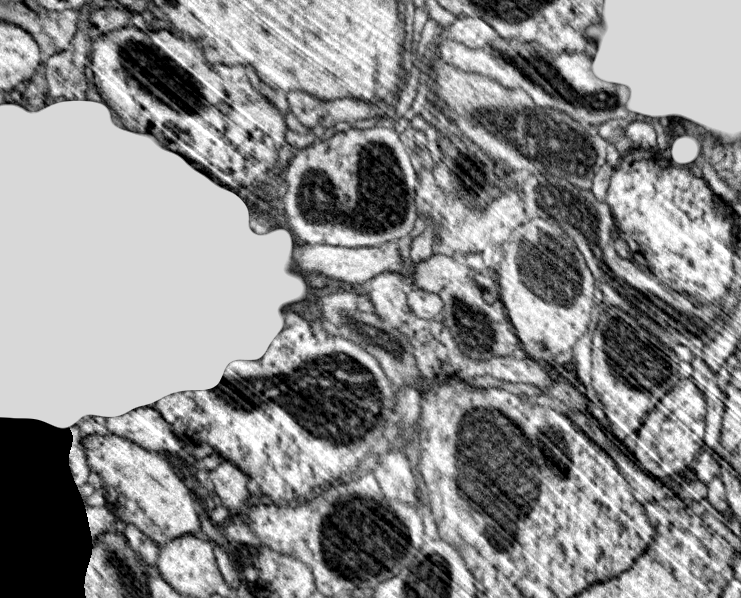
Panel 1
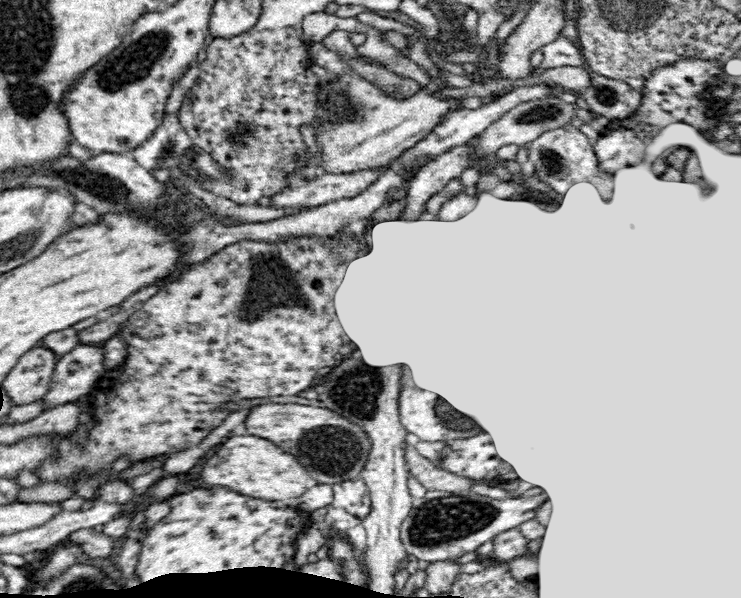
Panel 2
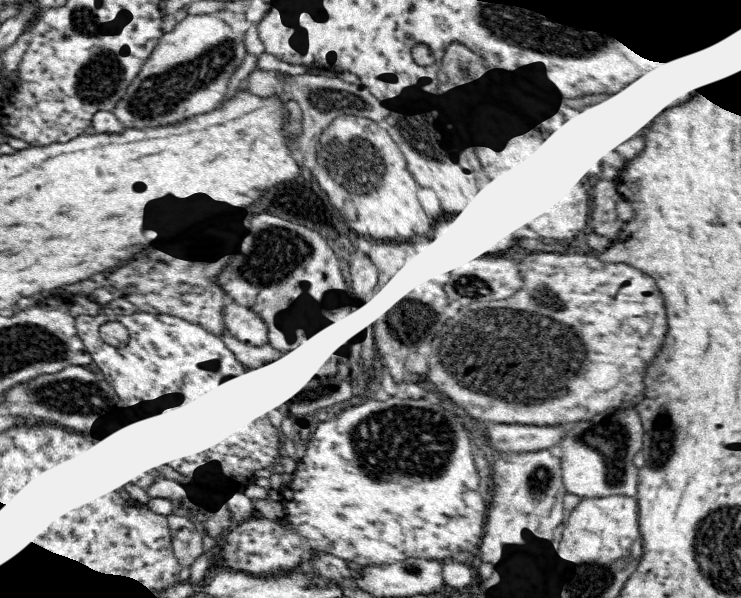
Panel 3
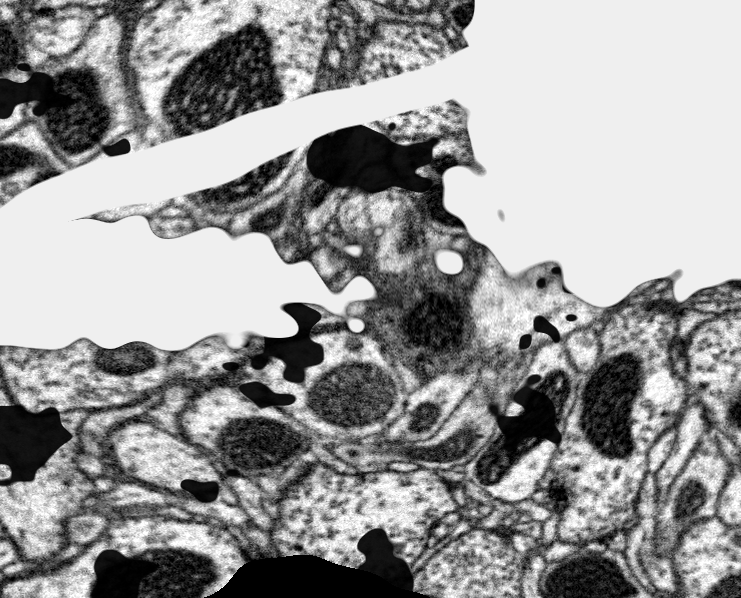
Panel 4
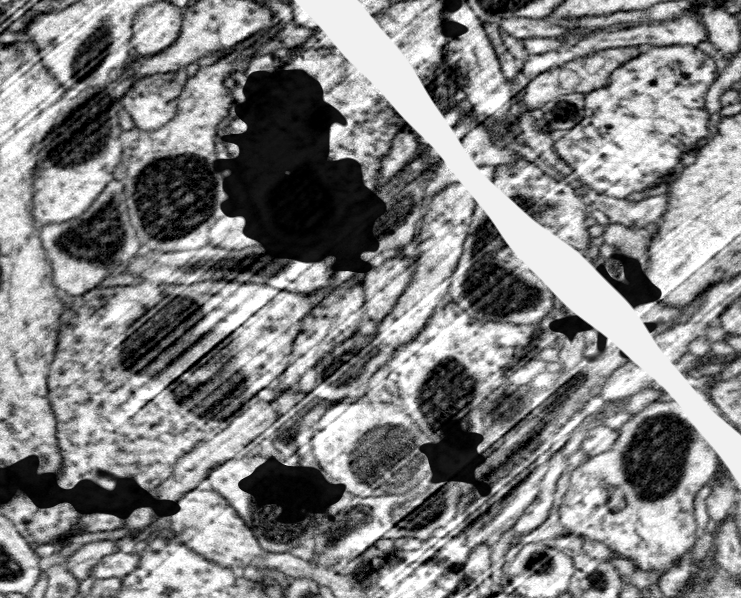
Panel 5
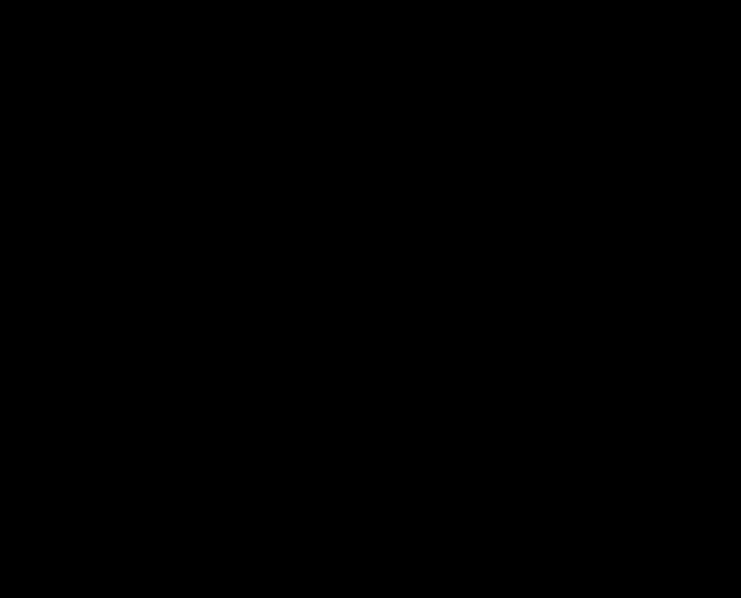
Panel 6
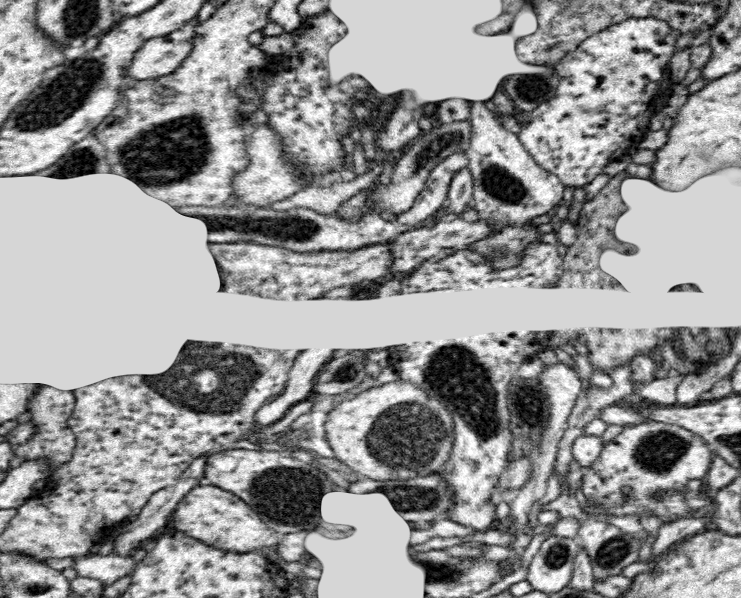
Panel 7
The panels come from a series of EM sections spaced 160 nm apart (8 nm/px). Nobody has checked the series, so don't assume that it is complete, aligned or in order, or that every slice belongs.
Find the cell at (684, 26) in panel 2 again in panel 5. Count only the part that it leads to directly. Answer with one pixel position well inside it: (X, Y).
(589, 73)

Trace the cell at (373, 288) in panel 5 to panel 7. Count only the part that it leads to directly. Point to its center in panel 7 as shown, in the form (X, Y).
(413, 248)

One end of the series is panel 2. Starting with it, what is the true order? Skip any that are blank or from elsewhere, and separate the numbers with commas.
2, 7, 5, 1, 4, 3

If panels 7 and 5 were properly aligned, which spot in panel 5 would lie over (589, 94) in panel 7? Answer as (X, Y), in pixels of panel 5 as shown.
(618, 125)

